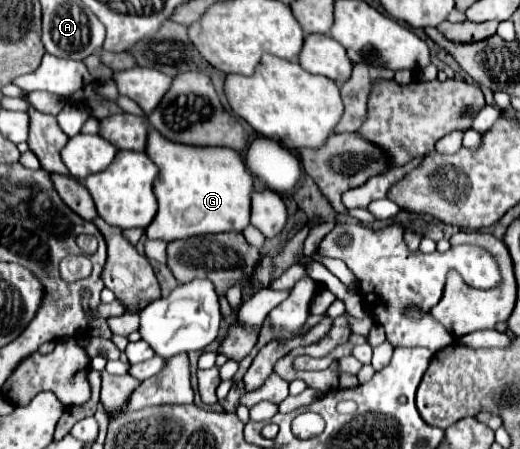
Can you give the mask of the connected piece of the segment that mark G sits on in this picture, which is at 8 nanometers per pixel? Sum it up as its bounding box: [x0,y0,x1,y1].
[145,130,253,242]

